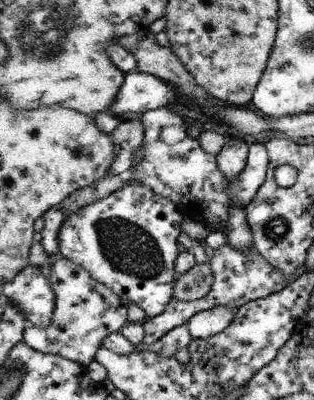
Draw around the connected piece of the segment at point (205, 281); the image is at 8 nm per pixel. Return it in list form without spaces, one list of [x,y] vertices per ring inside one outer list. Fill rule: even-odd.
[[[209,262],[195,264],[177,280],[174,285],[174,297],[181,301],[201,299],[211,291],[211,285],[213,273]]]

